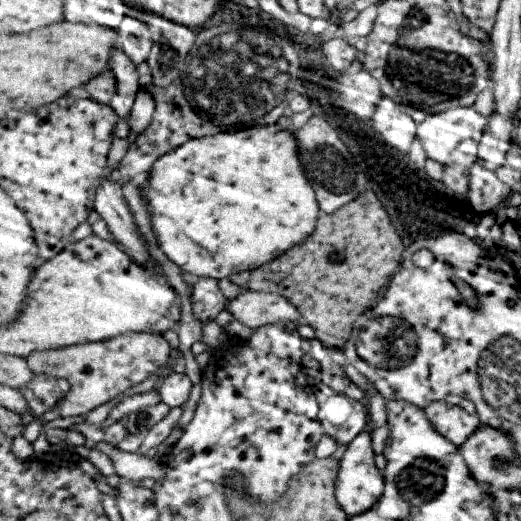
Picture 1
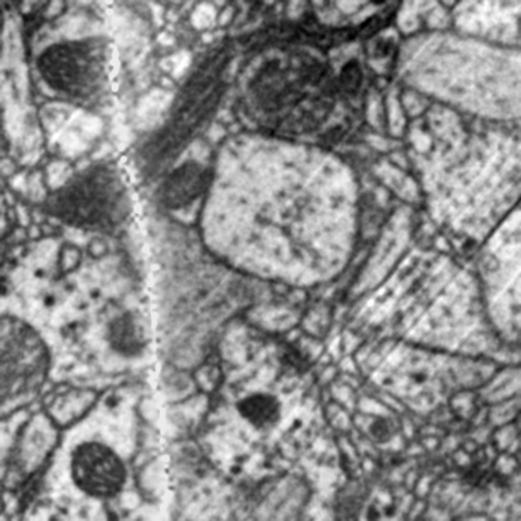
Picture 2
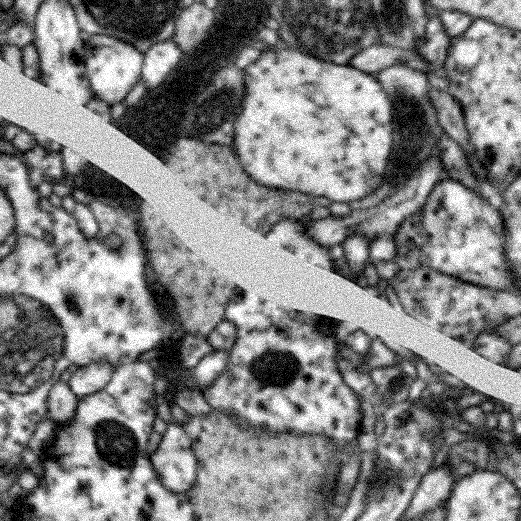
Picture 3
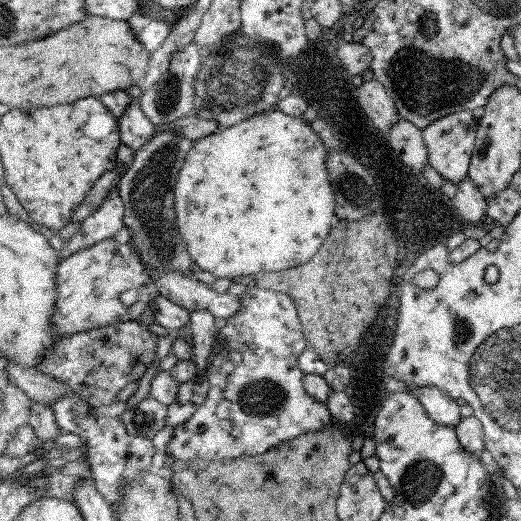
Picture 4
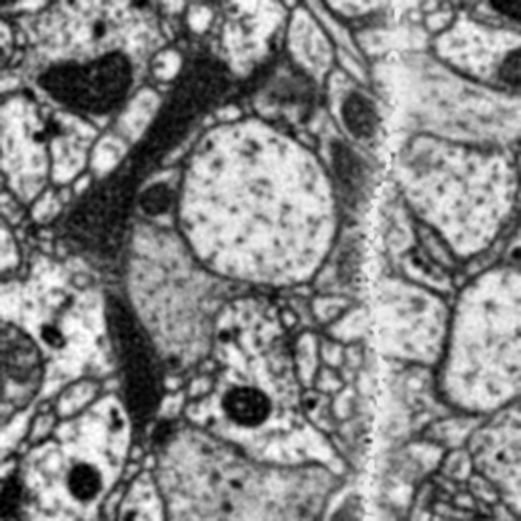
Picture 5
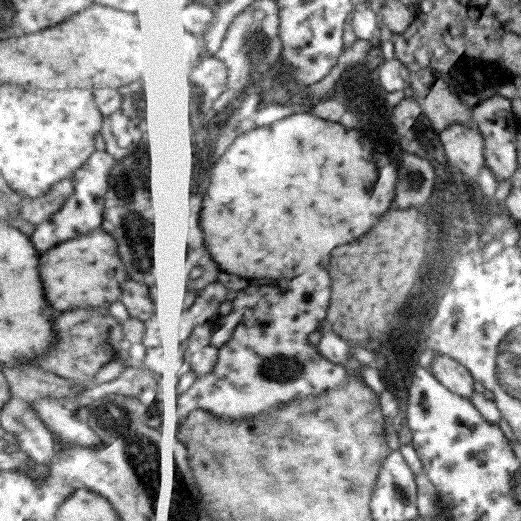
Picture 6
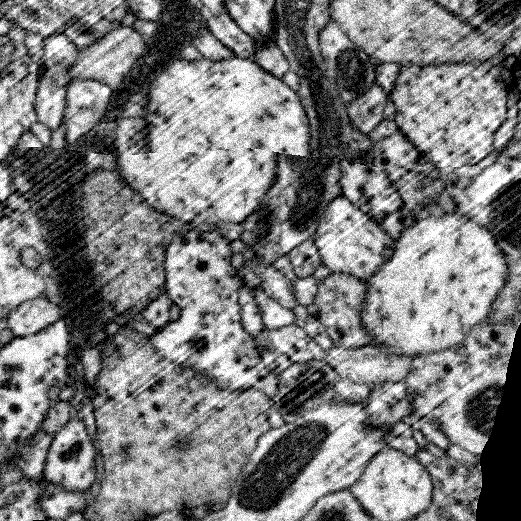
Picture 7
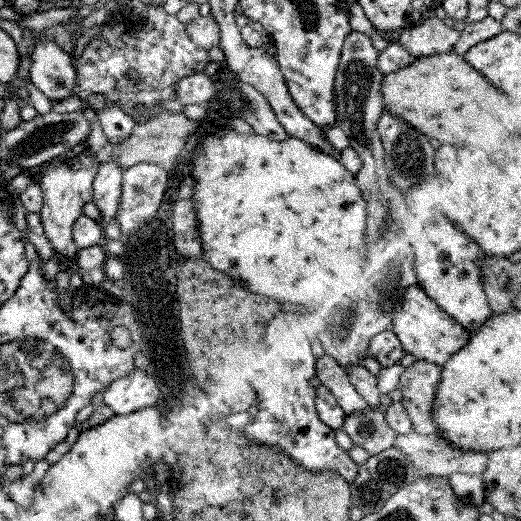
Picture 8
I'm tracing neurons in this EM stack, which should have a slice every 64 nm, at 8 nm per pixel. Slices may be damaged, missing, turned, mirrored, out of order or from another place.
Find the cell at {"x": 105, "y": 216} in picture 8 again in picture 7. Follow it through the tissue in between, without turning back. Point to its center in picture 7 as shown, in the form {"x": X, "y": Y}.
{"x": 57, "y": 54}

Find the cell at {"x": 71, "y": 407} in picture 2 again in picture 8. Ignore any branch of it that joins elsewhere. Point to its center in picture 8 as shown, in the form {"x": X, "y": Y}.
{"x": 136, "y": 390}

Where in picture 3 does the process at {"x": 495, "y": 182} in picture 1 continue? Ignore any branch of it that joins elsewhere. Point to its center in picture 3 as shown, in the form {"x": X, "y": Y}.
{"x": 40, "y": 165}

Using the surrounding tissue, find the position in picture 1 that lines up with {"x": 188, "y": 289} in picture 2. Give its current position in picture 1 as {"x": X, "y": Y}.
{"x": 332, "y": 279}

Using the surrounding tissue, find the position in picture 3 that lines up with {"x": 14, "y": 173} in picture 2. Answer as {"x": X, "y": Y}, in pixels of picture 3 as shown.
{"x": 36, "y": 145}

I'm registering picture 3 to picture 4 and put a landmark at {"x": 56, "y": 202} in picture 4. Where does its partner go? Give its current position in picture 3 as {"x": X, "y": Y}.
{"x": 502, "y": 141}

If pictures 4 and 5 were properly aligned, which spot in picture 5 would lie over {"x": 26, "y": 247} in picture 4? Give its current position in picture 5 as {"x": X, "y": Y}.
{"x": 487, "y": 287}

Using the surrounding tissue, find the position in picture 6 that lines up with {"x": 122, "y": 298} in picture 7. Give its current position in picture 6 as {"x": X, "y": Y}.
{"x": 365, "y": 336}

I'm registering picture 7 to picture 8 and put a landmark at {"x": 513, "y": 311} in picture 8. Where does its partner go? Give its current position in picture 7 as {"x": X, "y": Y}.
{"x": 434, "y": 221}

